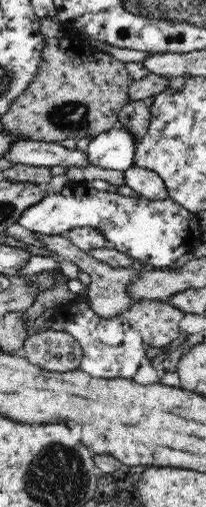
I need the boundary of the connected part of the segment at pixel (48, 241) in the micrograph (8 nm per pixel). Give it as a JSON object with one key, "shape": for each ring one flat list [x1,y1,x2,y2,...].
{"shape":[[32,231,32,236,38,240,46,249,50,249,53,253,56,253,59,257,70,260,75,263,79,269,88,273,91,277,91,283,88,286,87,296,89,297,89,306,98,317,102,319,110,319,117,315,123,314,134,301,126,294,126,285,130,285,132,281,136,281,142,270,136,270,136,268,124,268,124,267,112,267,107,263,98,261,95,257,92,257,89,252,76,247,65,235,42,235,41,233,35,233]]}

